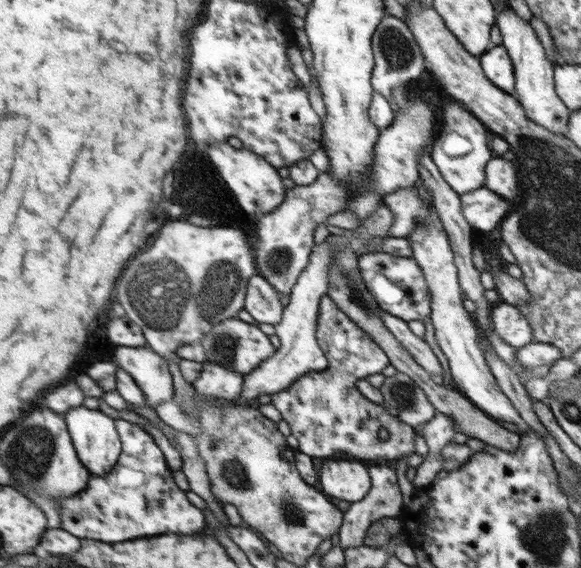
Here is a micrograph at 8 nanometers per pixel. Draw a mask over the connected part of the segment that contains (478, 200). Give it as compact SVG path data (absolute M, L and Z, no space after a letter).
M486 186L459 197L464 220L478 232L493 230L512 210L510 200Z

